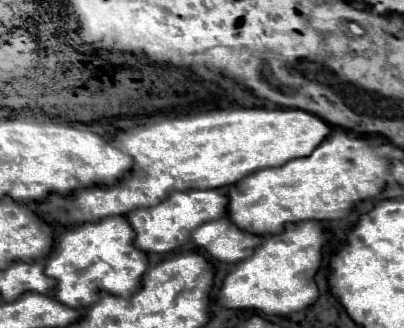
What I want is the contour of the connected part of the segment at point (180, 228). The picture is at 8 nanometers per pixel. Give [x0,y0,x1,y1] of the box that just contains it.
[127,190,229,254]

